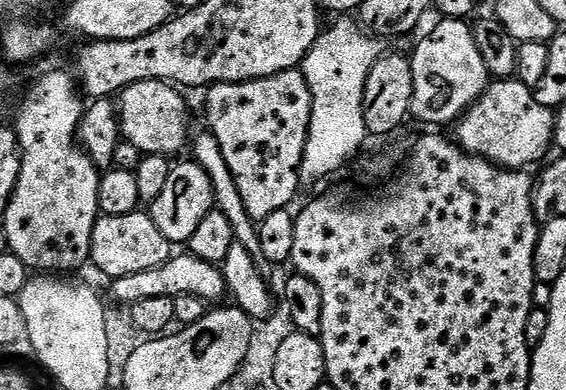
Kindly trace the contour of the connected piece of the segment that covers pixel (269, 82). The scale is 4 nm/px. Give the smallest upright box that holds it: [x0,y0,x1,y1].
[204,68,311,223]

